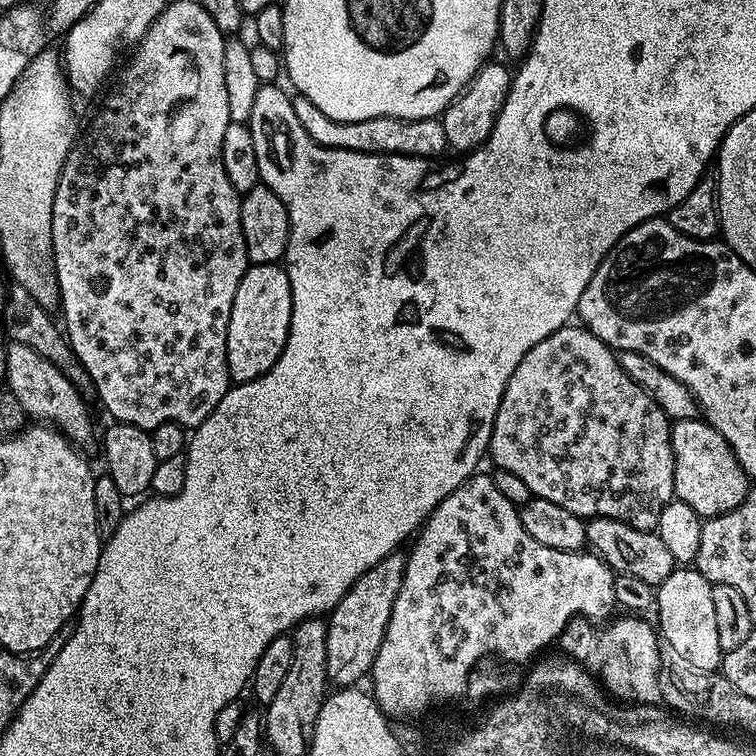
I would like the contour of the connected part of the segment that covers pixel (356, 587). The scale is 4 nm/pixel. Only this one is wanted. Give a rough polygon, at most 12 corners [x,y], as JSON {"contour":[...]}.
{"contour":[[393,554],[363,572],[327,617],[336,686],[372,671],[404,577]]}

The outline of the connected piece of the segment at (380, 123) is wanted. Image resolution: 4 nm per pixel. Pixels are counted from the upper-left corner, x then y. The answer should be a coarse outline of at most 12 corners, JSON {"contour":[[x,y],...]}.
{"contour":[[293,95],[306,134],[327,148],[417,156],[449,151],[444,121],[338,122]]}

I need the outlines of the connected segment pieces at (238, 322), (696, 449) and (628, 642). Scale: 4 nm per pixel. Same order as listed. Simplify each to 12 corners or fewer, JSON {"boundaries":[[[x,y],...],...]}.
{"boundaries":[[[249,263],[226,338],[233,385],[270,370],[292,317],[288,269]],[[703,418],[672,424],[674,496],[726,514],[750,481]],[[575,616],[558,644],[618,699],[659,705],[657,629]]]}

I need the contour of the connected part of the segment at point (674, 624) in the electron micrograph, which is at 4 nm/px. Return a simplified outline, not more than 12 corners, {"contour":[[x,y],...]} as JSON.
{"contour":[[695,566],[654,592],[667,651],[719,669],[712,585]]}

